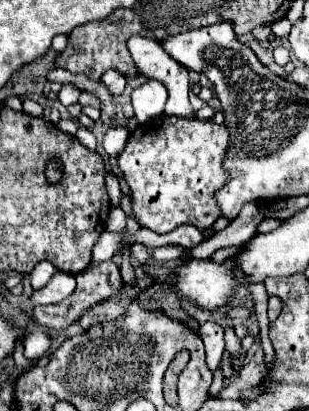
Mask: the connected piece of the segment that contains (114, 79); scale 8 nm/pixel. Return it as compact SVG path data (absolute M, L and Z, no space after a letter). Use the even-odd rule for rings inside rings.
M115 69L105 71L103 77L101 77L101 81L109 89L109 93L113 93L113 95L121 95L123 89L125 89L125 77L119 71L115 71Z

